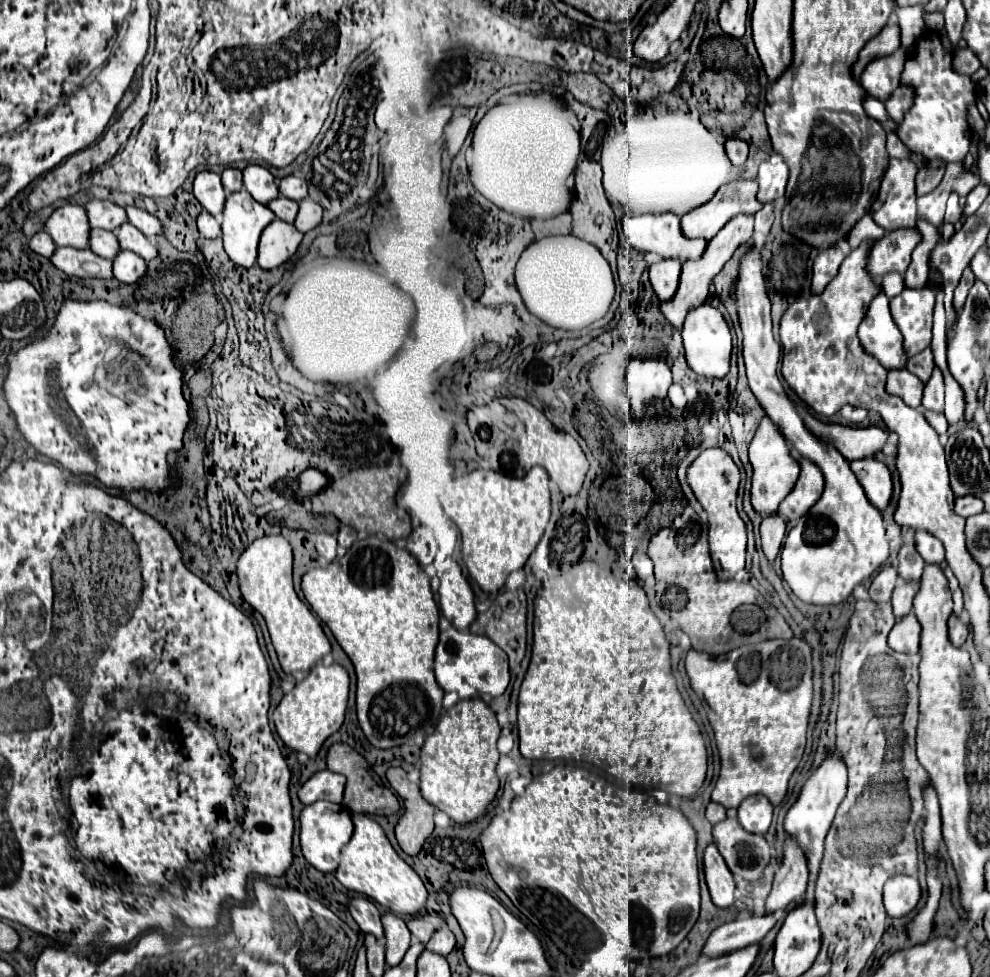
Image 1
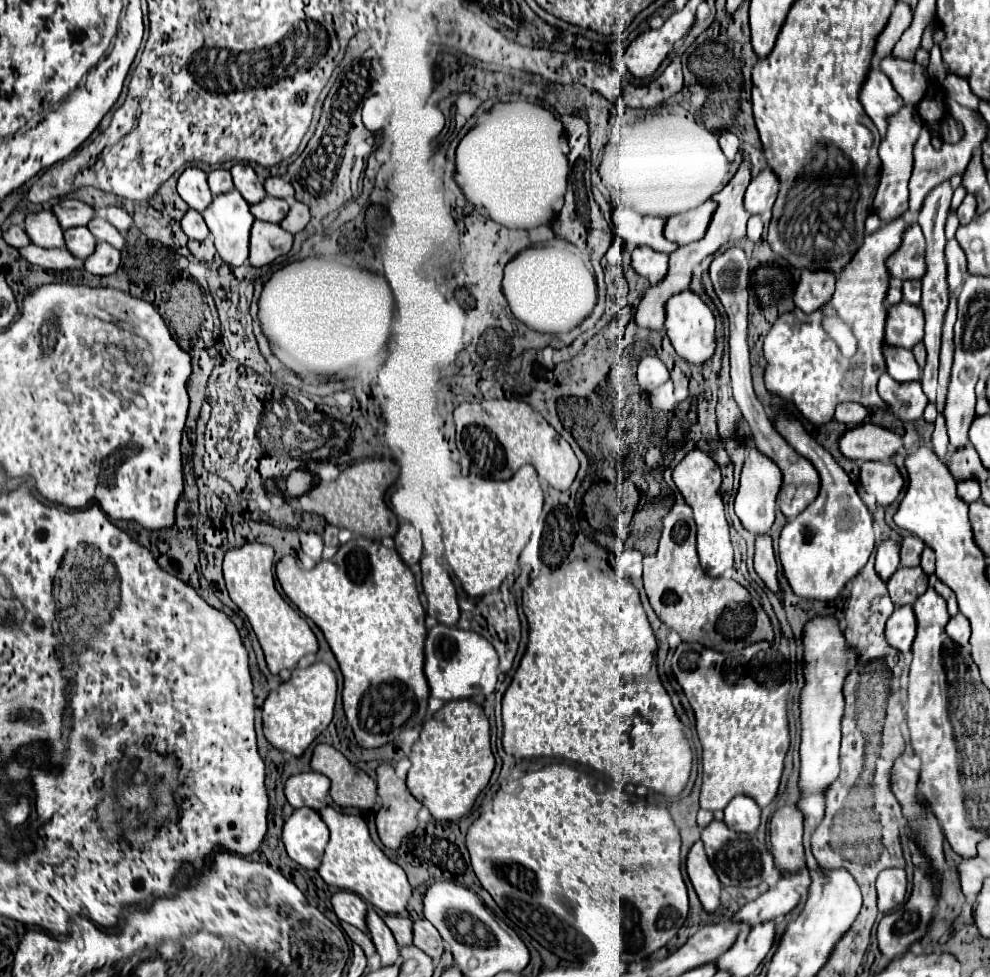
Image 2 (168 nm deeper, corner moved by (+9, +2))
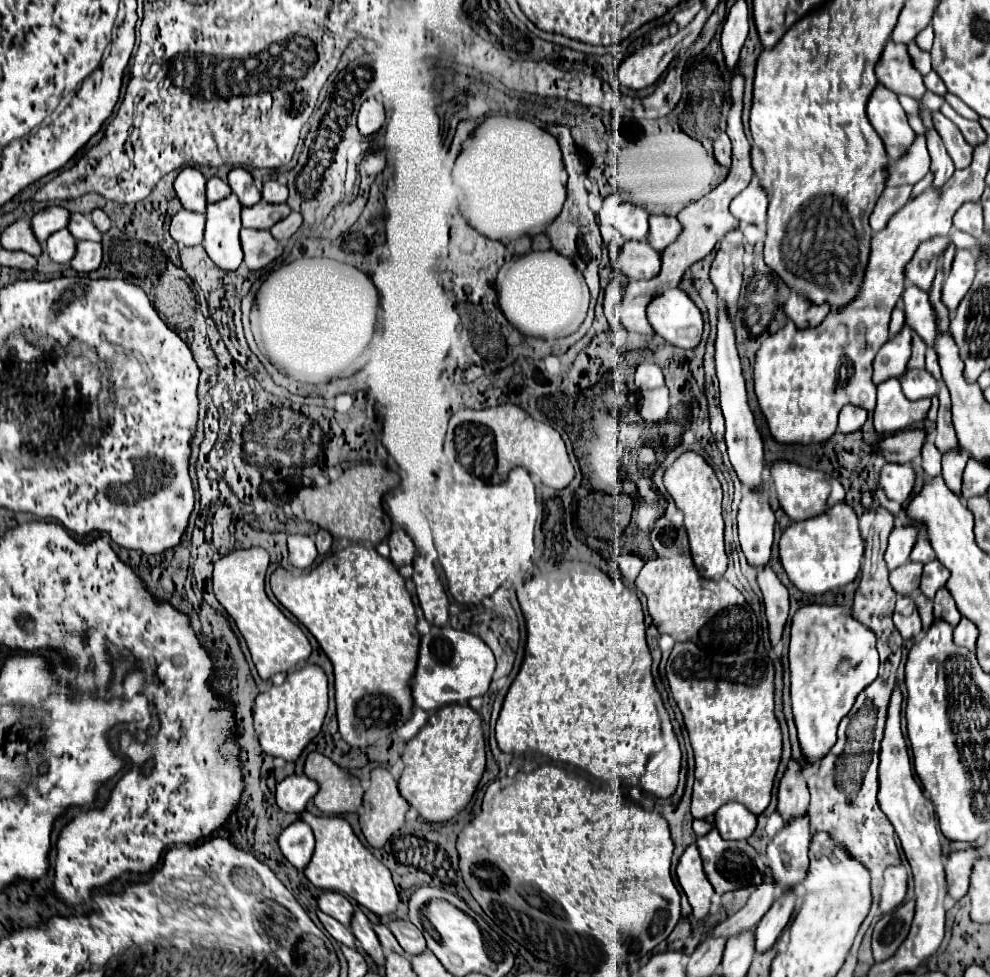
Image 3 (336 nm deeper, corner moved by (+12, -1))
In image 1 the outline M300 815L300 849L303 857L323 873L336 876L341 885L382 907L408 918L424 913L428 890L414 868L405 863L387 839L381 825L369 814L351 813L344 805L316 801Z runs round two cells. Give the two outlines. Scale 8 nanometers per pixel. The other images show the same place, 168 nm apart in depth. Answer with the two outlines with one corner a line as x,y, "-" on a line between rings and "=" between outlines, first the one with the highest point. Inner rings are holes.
316,801
305,806
300,815
300,849
303,857
323,873
335,872
338,868
342,847
348,844
354,824
352,824
351,811
342,804
=
351,813
354,832
348,844
342,847
338,868
333,875
341,885
363,895
382,907
408,918
424,913
428,890
414,868
405,863
387,839
381,825
369,814

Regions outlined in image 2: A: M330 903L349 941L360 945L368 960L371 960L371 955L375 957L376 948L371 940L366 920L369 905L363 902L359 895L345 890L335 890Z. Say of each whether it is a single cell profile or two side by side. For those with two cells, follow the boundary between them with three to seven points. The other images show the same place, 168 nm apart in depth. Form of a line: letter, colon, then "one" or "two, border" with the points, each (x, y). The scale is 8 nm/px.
A: two, border (341, 922), (353, 924), (368, 934)

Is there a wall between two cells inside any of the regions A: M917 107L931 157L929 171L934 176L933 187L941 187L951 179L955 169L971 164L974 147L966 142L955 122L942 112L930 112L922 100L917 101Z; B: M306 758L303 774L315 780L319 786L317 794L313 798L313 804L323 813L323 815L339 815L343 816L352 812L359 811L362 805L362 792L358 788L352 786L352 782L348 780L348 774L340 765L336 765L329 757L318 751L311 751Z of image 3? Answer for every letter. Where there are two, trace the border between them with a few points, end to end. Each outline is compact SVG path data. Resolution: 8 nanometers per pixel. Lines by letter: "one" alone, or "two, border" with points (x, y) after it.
A: two, border (931, 112), (934, 127), (955, 168)
B: one

